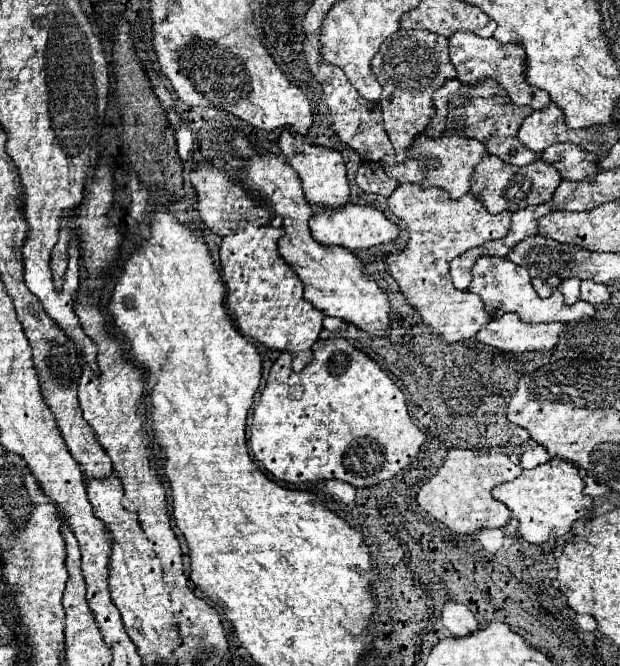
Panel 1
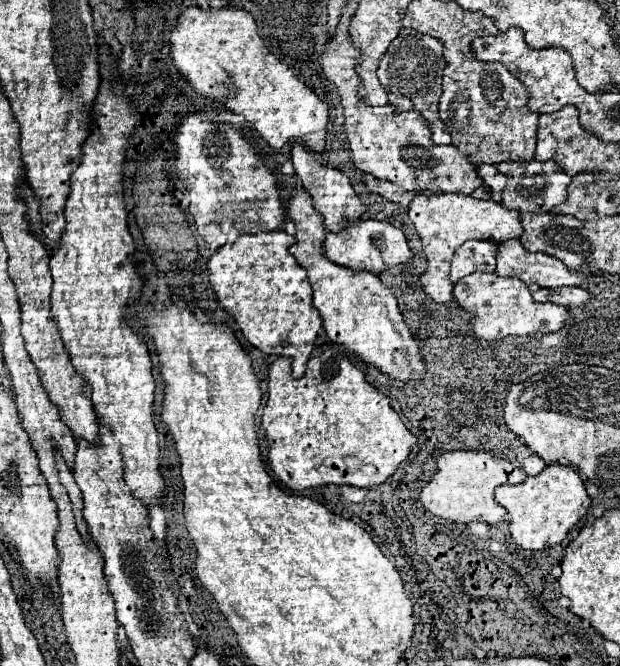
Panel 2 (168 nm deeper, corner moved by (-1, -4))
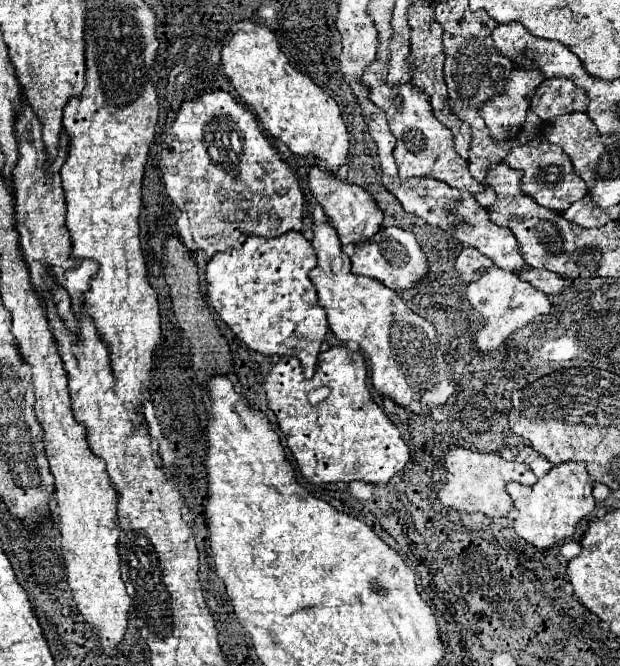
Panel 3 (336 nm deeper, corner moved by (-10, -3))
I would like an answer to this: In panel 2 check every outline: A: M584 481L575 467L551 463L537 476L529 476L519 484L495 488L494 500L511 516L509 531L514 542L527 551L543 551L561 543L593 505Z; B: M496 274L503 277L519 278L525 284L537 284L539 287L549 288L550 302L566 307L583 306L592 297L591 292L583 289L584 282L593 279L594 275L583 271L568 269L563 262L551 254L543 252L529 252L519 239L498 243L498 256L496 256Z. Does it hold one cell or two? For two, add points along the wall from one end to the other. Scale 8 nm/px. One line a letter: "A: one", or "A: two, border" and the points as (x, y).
A: one
B: two, border (581, 287), (563, 285), (551, 289)

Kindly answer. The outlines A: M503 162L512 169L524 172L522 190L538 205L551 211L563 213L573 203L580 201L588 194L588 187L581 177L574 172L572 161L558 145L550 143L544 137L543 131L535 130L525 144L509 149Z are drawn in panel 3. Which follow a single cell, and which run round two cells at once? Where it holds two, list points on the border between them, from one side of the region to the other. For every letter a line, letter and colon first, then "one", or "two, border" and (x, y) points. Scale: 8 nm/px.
A: one

